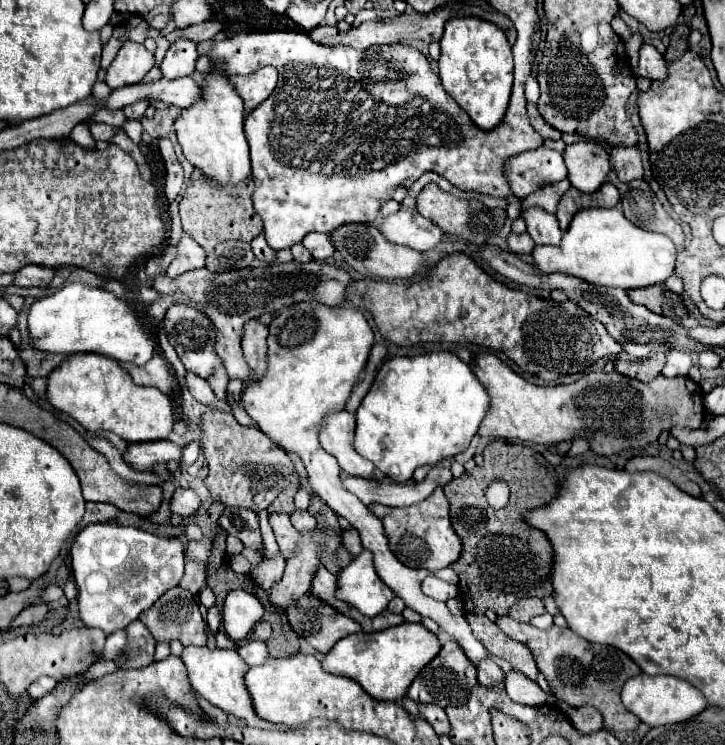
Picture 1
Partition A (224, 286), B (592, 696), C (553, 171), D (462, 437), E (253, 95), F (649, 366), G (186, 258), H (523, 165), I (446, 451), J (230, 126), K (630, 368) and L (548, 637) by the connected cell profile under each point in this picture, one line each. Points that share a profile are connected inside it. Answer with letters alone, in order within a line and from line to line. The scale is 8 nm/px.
A
B L
C H
D I
E
F K
G
J

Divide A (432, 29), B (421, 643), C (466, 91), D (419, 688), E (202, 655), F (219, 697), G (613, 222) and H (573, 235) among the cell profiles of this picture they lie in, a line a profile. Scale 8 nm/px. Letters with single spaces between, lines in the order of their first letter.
A
B
C
D
E F
G H

